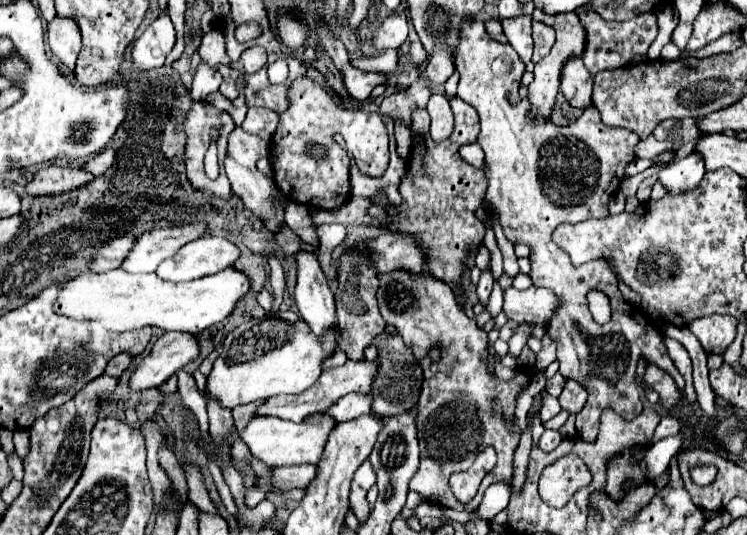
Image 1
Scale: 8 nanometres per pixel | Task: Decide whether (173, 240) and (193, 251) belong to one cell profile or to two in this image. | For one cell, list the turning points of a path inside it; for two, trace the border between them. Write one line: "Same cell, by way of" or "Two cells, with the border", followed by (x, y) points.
Two cells, with the border (155, 273), (156, 268), (165, 259), (172, 258), (184, 244), (205, 235)

